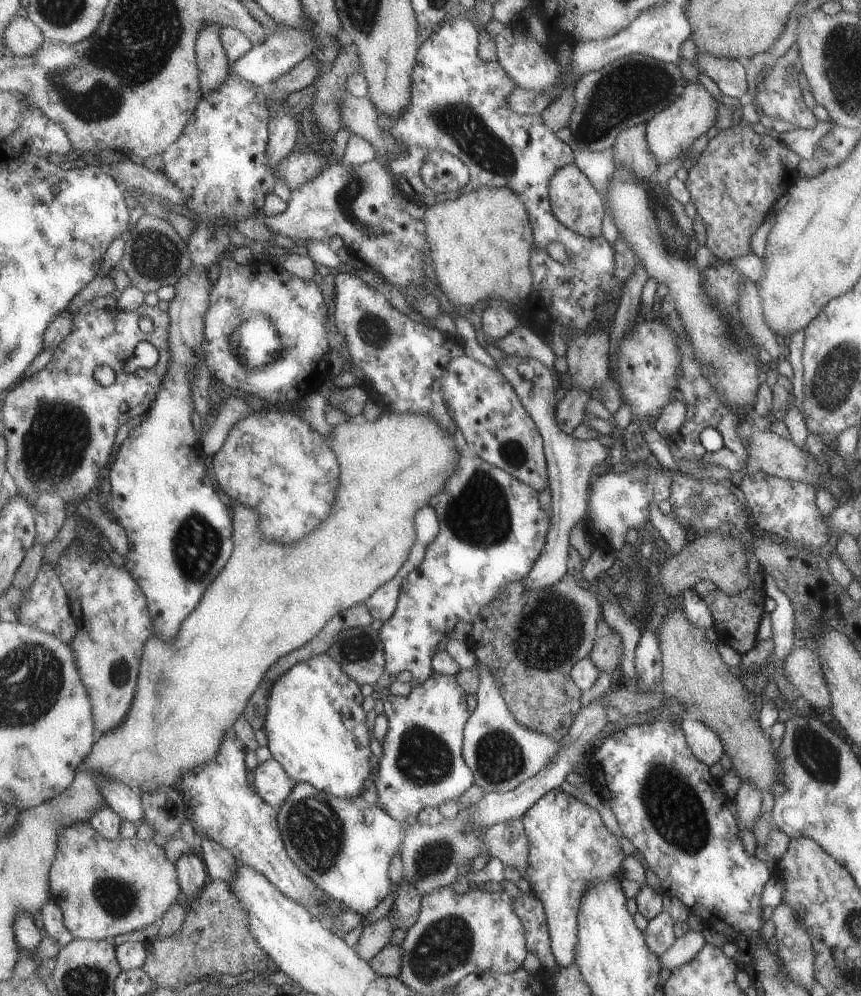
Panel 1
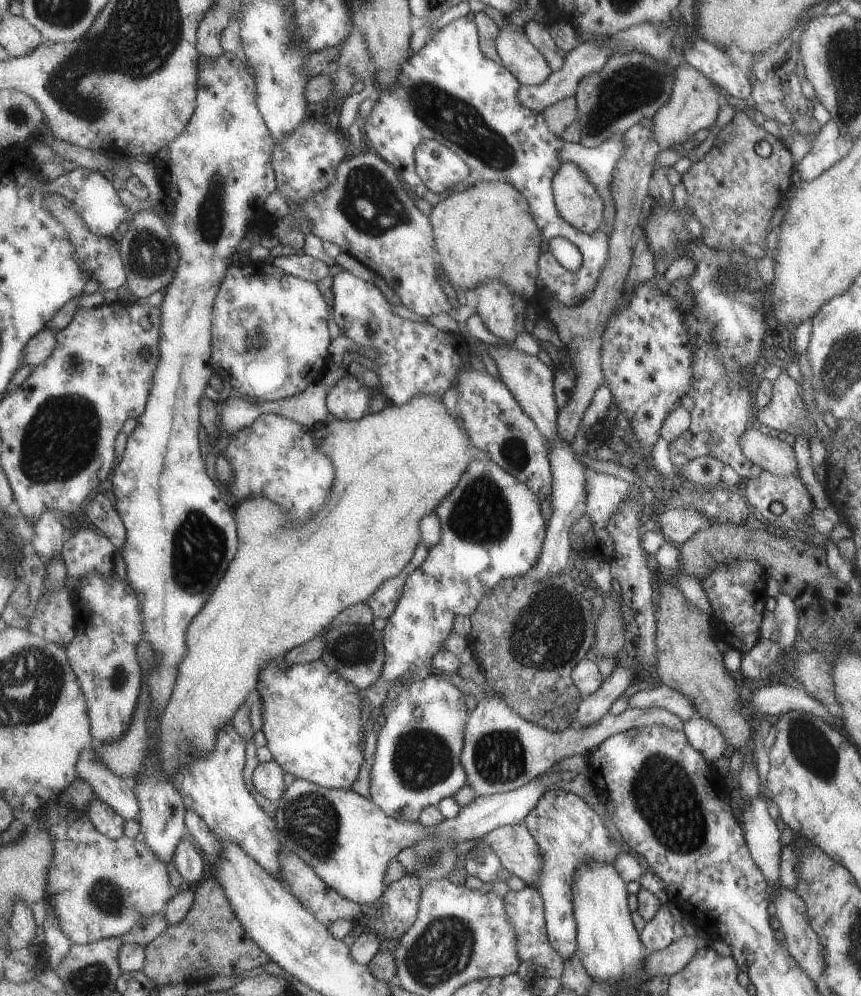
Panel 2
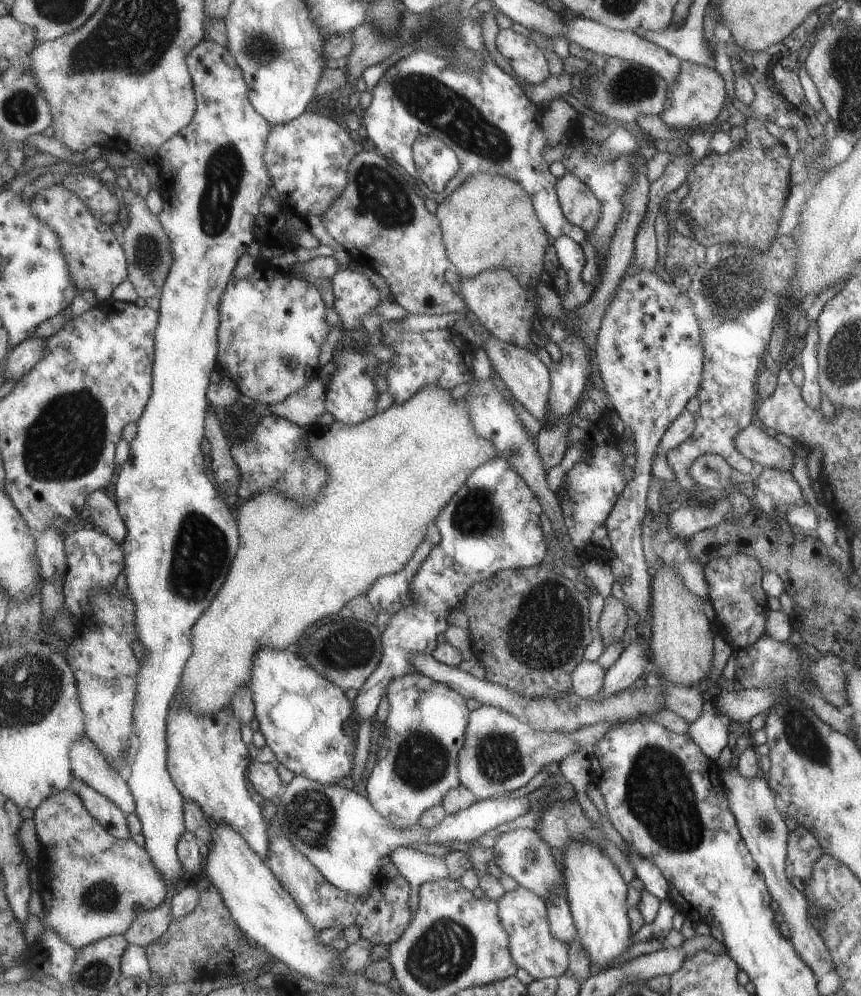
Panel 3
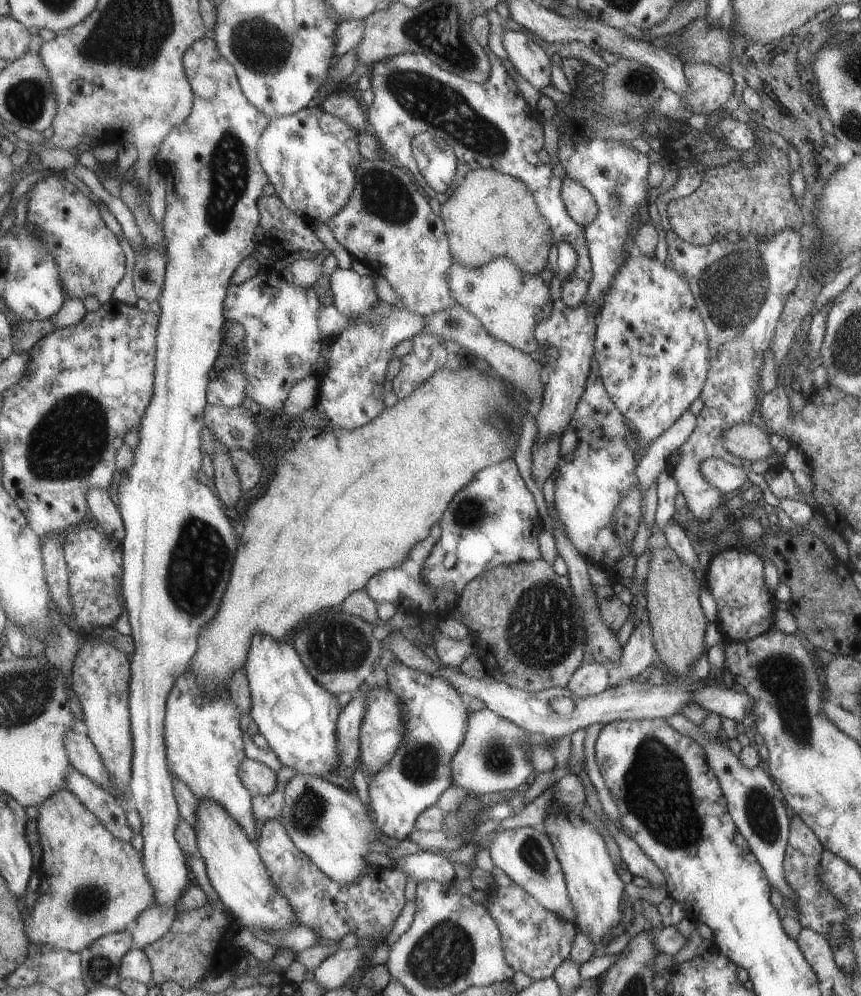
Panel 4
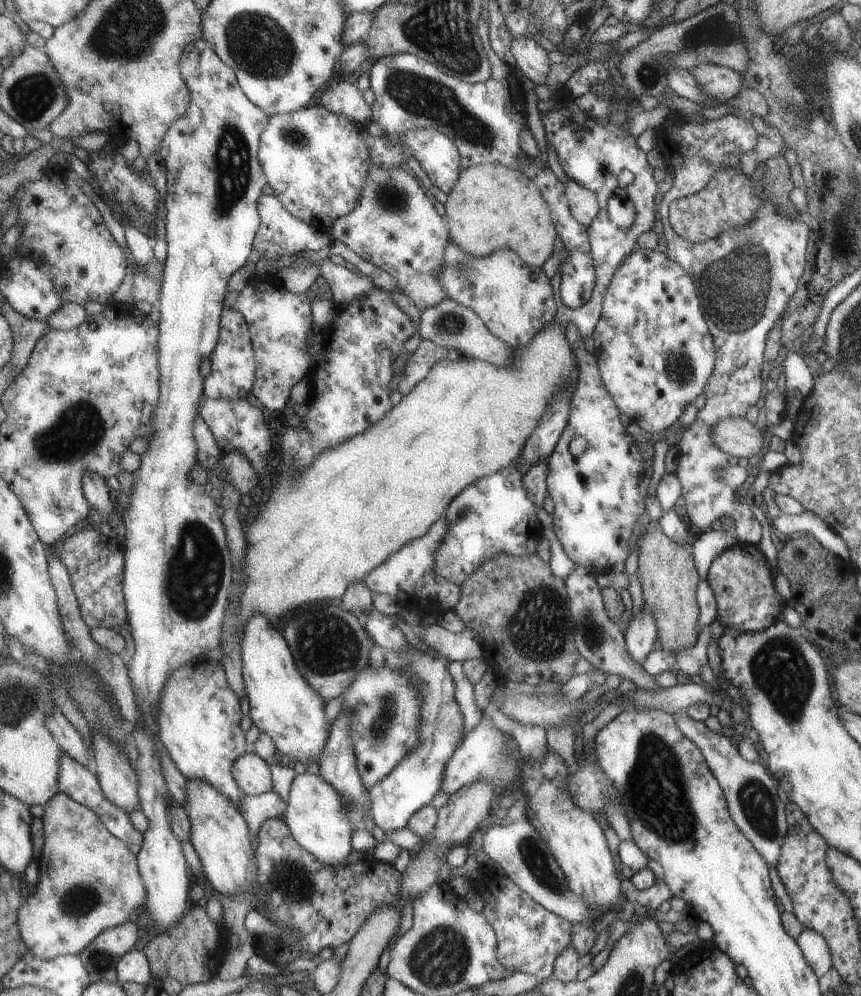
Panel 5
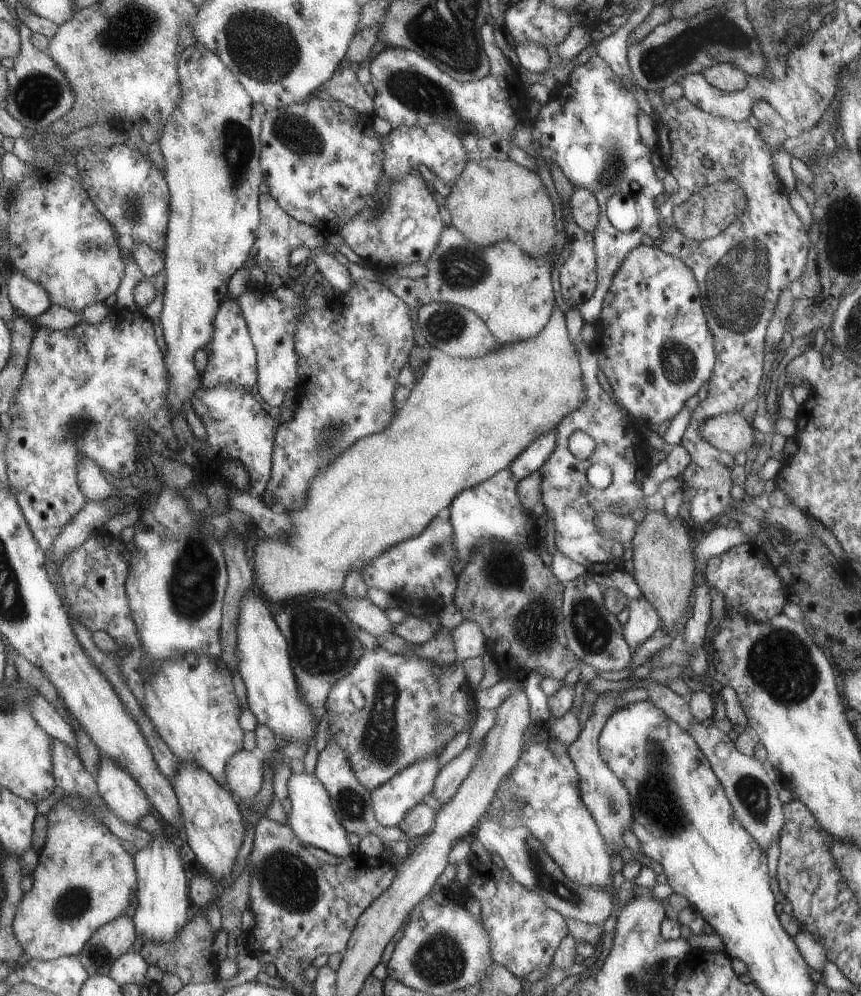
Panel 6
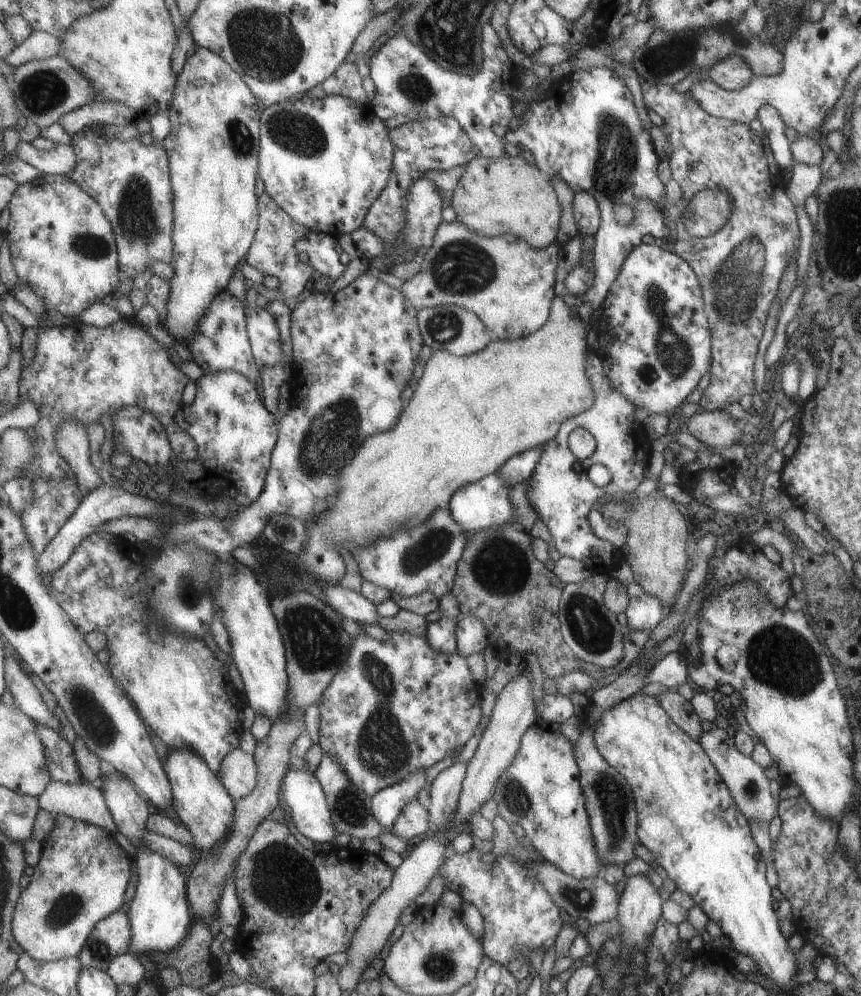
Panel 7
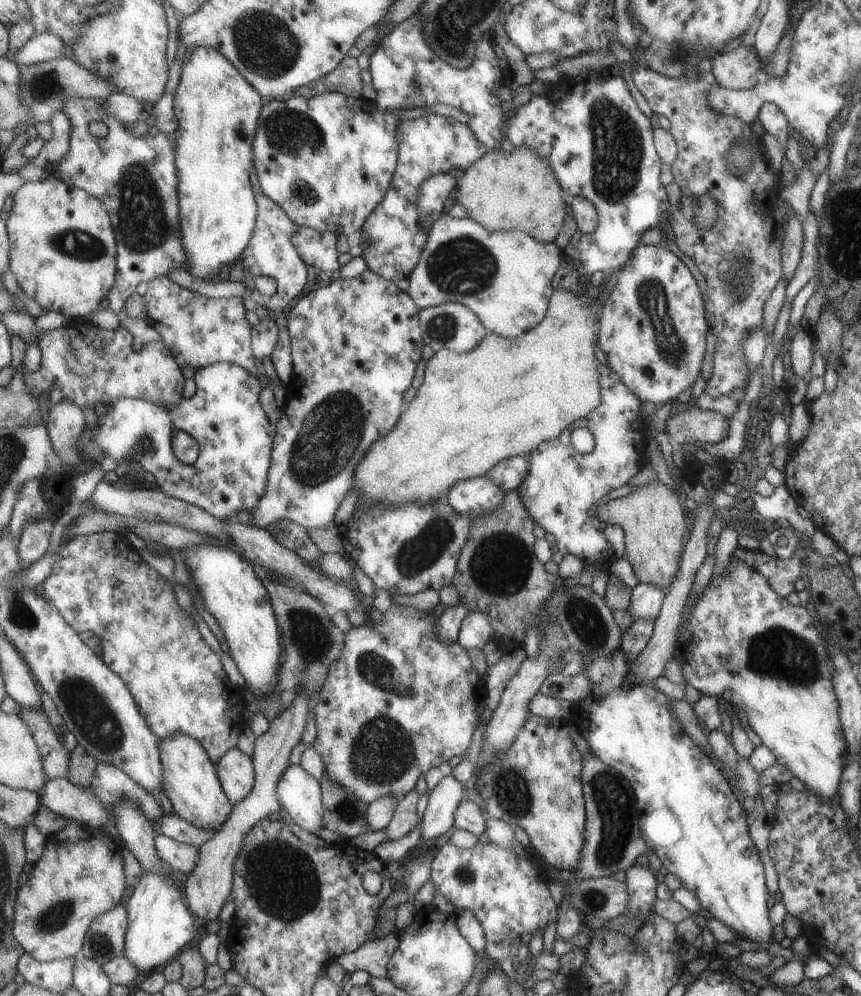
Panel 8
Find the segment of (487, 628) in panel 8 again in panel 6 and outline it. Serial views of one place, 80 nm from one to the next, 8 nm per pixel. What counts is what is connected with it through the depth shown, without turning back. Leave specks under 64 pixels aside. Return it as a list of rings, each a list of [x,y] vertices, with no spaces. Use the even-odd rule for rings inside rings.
[[[463,620],[457,628],[449,631],[452,637],[453,649],[456,652],[456,661],[462,662],[473,657],[483,657],[486,653],[482,630],[471,620]]]

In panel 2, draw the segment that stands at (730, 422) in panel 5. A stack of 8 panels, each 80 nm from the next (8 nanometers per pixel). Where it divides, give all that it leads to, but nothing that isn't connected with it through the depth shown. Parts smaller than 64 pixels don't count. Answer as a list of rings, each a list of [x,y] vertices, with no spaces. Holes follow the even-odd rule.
[[[751,425],[739,440],[740,448],[755,468],[774,475],[796,475],[797,460],[791,444],[780,436],[771,437],[758,425]]]

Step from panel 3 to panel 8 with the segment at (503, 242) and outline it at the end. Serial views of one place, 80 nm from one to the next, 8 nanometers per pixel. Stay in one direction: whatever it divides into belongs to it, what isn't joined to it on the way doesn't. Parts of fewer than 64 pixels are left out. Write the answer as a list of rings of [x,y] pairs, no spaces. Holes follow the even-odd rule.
[[[505,145],[497,150],[487,150],[471,167],[467,167],[461,176],[457,176],[452,202],[460,204],[466,210],[465,217],[477,221],[489,232],[517,229],[542,243],[551,243],[557,236],[565,216],[565,202],[559,196],[559,185],[548,161],[541,158],[533,148]]]

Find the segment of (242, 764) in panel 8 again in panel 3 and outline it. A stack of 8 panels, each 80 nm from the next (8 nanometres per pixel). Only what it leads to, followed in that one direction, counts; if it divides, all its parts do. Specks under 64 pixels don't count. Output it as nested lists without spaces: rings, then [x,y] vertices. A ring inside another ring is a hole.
[[[255,763],[248,767],[248,781],[253,785],[256,792],[266,800],[282,797],[287,792],[288,784],[279,778],[276,763]]]

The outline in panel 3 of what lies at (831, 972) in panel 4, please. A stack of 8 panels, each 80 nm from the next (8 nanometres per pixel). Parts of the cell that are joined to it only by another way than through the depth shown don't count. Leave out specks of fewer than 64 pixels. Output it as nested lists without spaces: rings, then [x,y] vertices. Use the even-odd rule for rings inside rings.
[[[481,704],[469,716],[464,748],[457,756],[457,772],[461,772],[460,783],[477,799],[487,799],[501,796],[505,792],[513,792],[525,786],[548,764],[558,764],[565,756],[573,754],[579,748],[590,751],[597,744],[597,740],[605,732],[615,728],[617,724],[621,726],[627,722],[641,722],[641,720],[659,724],[673,733],[678,731],[687,733],[688,724],[677,714],[663,708],[649,716],[637,716],[631,720],[615,720],[615,722],[601,720],[601,722],[571,730],[571,732],[546,732],[545,730],[535,730],[533,726],[529,726],[525,722],[519,722],[517,718],[513,718],[511,714],[507,714],[495,706]],[[727,766],[725,770],[719,771],[719,777],[725,784],[725,792],[729,792],[729,809],[733,817],[736,818],[740,836],[744,837],[748,852],[752,854],[752,860],[756,862],[756,866],[763,874],[765,884],[769,888],[769,894],[779,906],[778,910],[783,916],[783,922],[788,925],[793,949],[811,970],[813,976],[820,980],[823,974],[833,971],[831,956],[819,934],[807,922],[807,916],[809,916],[807,913],[808,902],[803,893],[793,888],[784,874],[788,832],[785,827],[785,818],[778,808],[777,800],[765,782],[765,775],[759,773],[755,778],[747,780],[747,778],[739,776],[736,768]]]

